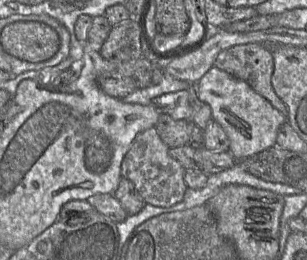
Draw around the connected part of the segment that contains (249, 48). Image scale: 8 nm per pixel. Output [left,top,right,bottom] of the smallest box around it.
[213,43,288,116]

